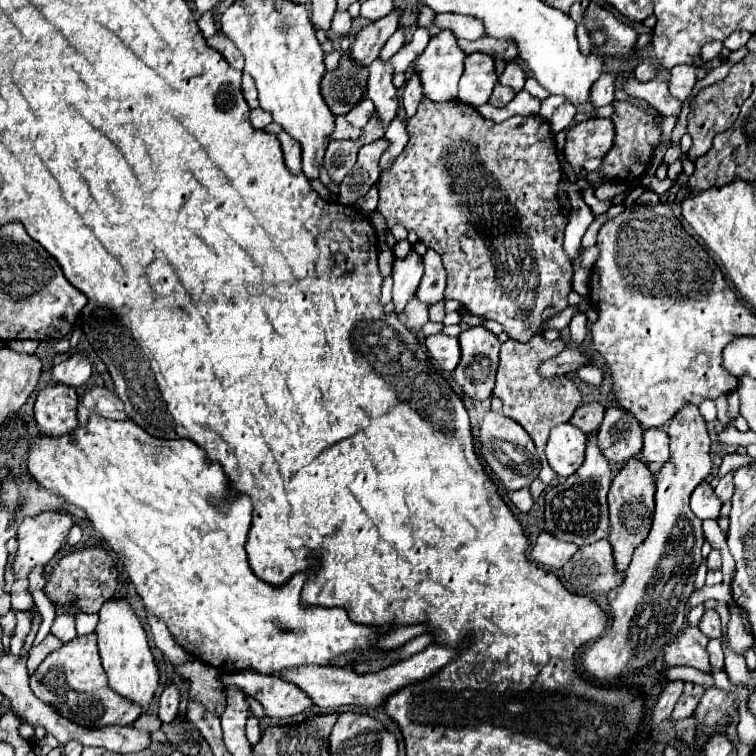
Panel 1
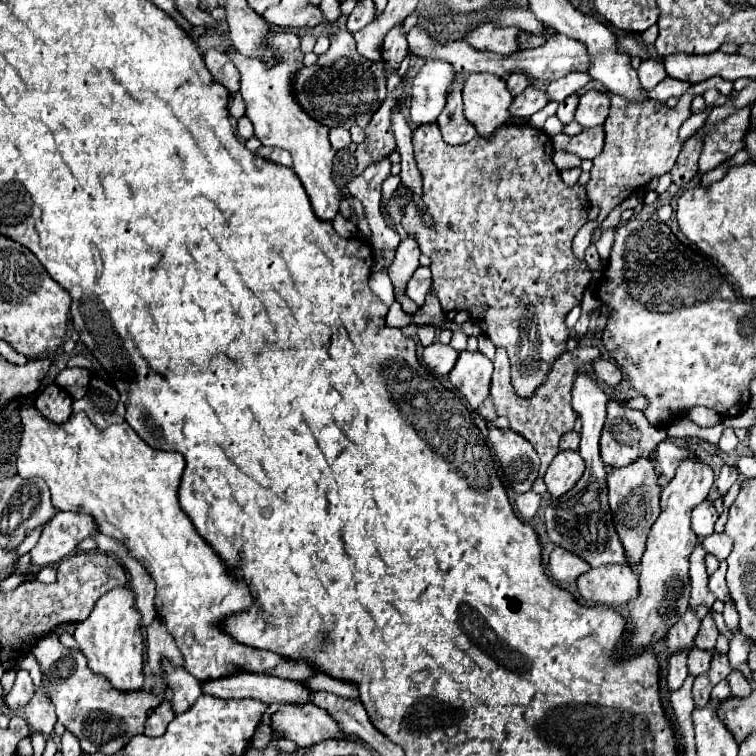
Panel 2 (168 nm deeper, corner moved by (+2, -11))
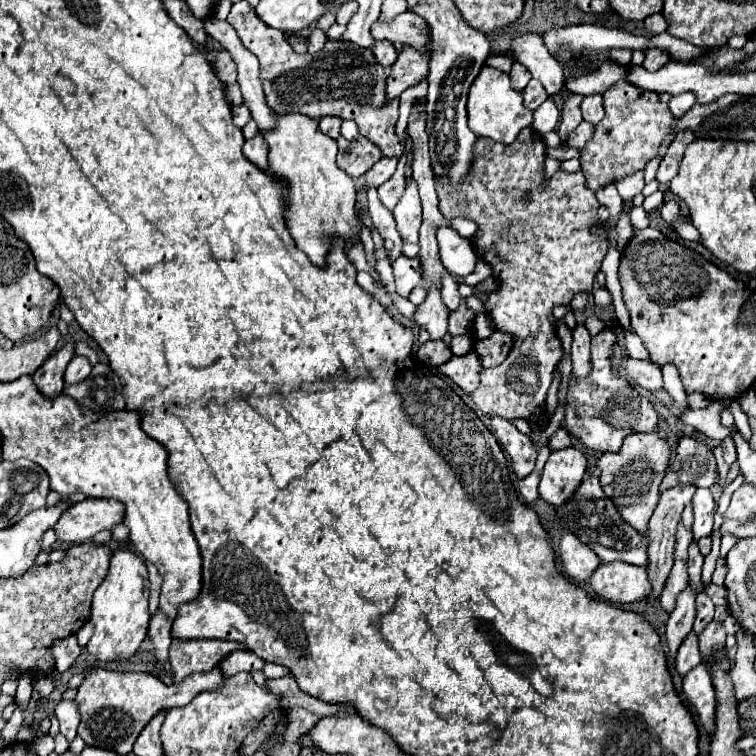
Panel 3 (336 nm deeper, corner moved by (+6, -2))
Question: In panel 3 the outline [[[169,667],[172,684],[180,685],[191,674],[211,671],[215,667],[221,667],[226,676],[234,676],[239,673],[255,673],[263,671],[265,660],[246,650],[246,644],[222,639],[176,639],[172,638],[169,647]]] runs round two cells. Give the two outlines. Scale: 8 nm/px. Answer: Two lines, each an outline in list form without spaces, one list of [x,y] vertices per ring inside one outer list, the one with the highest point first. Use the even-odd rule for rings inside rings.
[[[176,639],[169,647],[172,684],[180,685],[191,674],[211,671],[235,650],[246,650],[246,644],[222,639]]]
[[[235,650],[222,660],[218,667],[226,676],[234,676],[239,673],[255,673],[255,671],[263,671],[265,660],[248,650]]]

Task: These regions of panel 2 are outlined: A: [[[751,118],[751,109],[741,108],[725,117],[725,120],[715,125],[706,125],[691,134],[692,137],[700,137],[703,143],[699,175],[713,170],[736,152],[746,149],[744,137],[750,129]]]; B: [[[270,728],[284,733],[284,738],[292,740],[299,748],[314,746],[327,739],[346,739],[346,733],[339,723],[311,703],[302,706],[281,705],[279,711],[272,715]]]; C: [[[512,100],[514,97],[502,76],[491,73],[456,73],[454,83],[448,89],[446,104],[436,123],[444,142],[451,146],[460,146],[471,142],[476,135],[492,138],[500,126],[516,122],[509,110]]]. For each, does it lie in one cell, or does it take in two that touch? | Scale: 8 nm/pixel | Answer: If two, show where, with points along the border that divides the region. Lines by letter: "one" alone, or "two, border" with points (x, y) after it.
A: one
B: one
C: two, border (468, 75), (461, 93), (463, 113), (473, 125), (477, 134)

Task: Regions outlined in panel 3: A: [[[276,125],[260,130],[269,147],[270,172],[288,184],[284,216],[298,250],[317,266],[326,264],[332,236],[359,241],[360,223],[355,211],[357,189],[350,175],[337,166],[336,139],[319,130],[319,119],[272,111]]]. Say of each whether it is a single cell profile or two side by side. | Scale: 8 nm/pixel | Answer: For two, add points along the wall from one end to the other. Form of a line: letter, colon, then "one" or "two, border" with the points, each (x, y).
A: one

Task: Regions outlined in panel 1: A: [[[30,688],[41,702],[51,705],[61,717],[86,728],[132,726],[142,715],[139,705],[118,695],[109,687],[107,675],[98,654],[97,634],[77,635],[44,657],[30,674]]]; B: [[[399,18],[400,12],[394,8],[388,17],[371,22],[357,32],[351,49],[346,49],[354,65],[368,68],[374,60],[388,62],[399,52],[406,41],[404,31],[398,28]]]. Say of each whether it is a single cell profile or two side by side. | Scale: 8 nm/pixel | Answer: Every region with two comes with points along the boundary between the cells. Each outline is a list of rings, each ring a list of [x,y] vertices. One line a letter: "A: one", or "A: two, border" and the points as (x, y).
A: one
B: two, border (398, 28), (380, 48), (378, 57)

